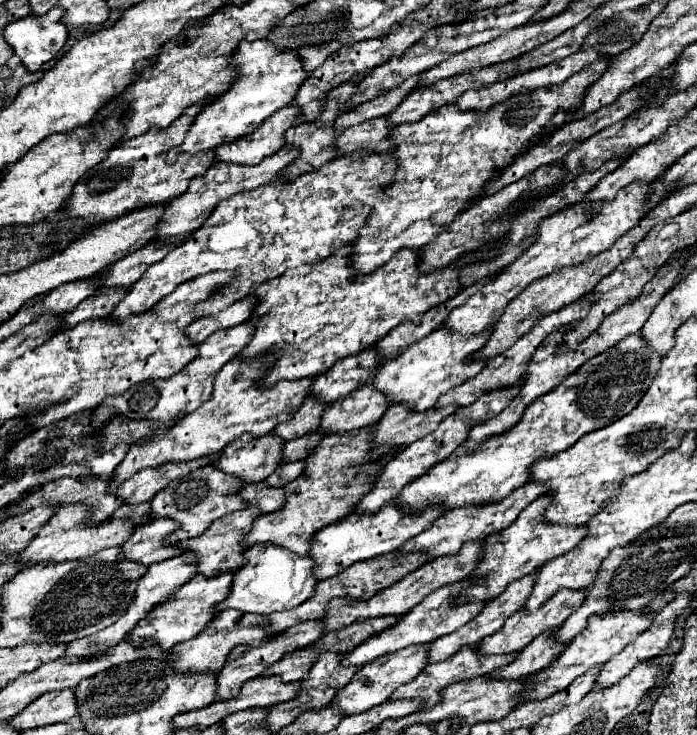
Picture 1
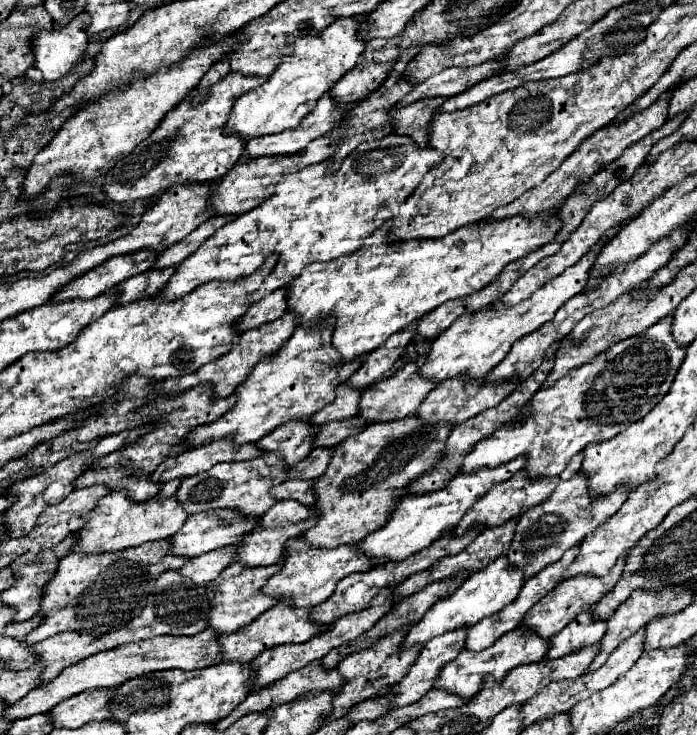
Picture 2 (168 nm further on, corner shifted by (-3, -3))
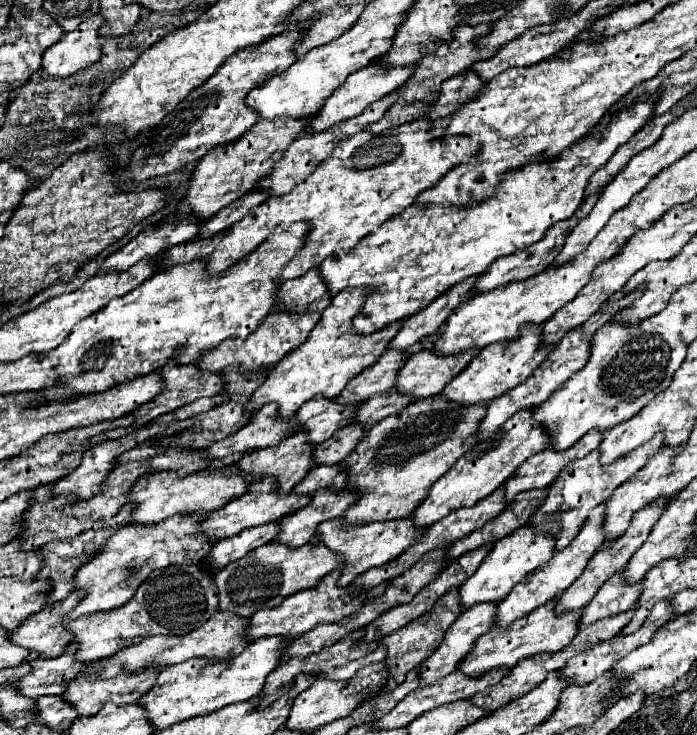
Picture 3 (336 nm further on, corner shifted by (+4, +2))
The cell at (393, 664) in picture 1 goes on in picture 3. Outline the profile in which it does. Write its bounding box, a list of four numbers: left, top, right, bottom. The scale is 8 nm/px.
[419,604,497,686]

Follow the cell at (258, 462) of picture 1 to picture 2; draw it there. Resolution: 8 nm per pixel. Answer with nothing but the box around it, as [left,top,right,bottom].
[256,421,316,467]

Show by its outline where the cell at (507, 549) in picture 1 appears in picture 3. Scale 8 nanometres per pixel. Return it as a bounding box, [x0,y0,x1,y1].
[529,436,663,552]

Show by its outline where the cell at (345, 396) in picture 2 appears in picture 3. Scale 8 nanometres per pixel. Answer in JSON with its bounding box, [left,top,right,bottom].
[337,350,407,404]

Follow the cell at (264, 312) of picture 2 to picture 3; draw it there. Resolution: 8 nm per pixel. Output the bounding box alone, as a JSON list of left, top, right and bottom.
[279,268,331,312]

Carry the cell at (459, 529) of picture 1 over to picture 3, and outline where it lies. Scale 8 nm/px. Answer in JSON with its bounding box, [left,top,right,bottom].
[507,432,603,500]

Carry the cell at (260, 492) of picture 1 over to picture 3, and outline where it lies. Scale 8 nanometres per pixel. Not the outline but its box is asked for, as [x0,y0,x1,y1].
[293,464,347,494]

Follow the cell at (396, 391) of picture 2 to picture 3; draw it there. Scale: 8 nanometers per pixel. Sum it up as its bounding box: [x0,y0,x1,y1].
[395,350,477,398]

